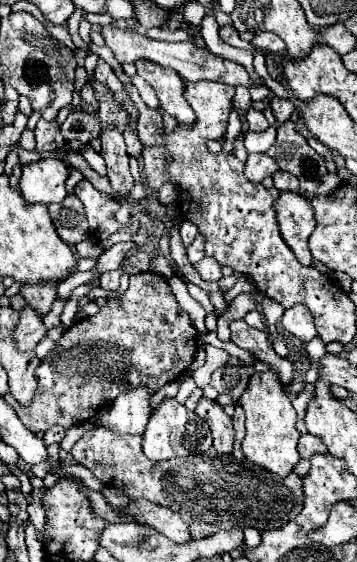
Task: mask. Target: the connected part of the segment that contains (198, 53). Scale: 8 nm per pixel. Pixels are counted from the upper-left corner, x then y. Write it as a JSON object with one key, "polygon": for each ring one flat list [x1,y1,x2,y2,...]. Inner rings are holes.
{"polygon":[[104,26,102,28,102,36,106,40,106,46,112,48,114,58,120,64,126,62,134,62,134,60,150,60,162,68,170,68,174,70,180,78,184,78,186,82,198,82,198,80,214,80,214,82,224,82,230,86,246,86,252,88,254,82,250,78,250,74,246,72,244,66,232,62,232,60,224,60,214,56,208,50,196,48,192,42,160,42,160,40,152,40,148,36,142,36,138,32,126,32,120,28,112,28,112,26]]}

